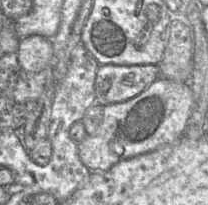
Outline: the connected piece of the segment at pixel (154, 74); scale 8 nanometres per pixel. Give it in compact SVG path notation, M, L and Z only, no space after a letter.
M99 65L94 84L96 103L106 106L127 101L159 77L157 65Z

